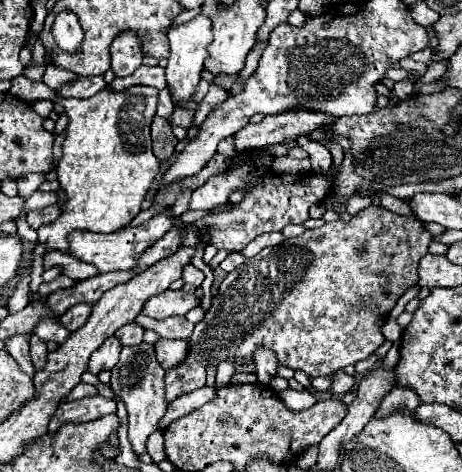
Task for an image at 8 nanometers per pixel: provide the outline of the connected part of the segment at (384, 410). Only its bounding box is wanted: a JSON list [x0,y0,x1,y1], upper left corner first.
[375,388,421,418]

